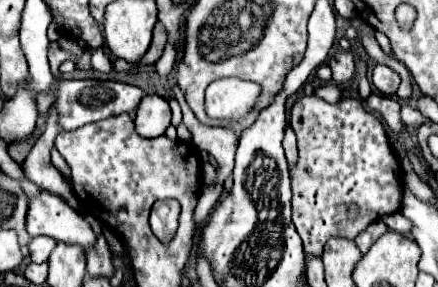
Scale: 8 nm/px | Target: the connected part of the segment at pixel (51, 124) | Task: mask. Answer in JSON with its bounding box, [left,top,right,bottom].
[23,107,79,209]

